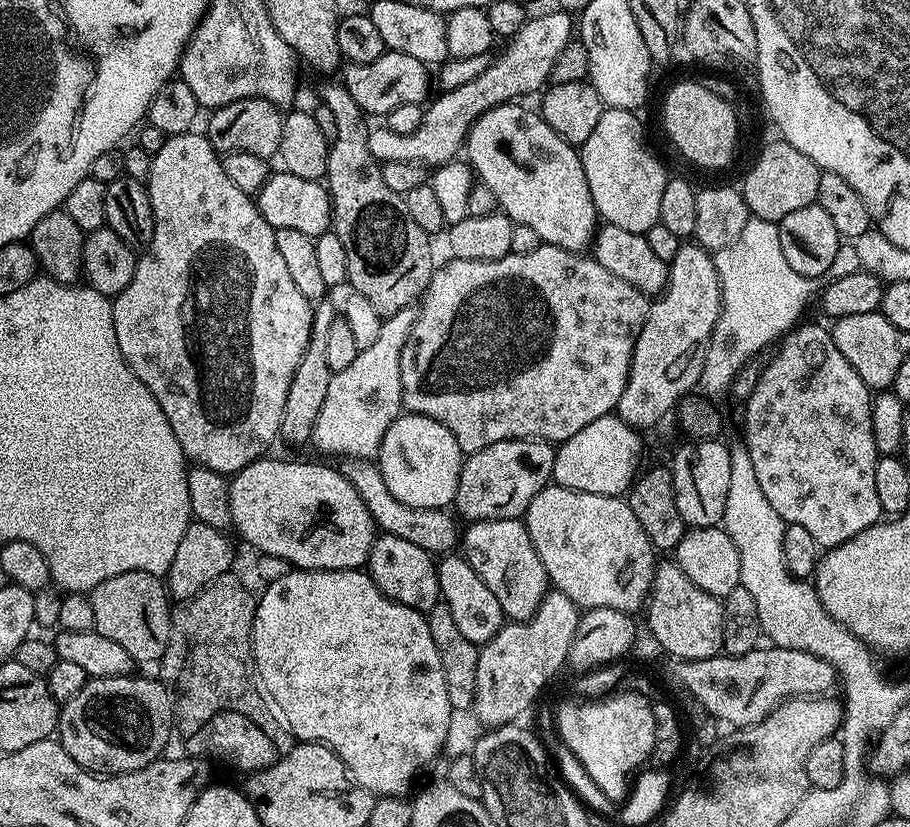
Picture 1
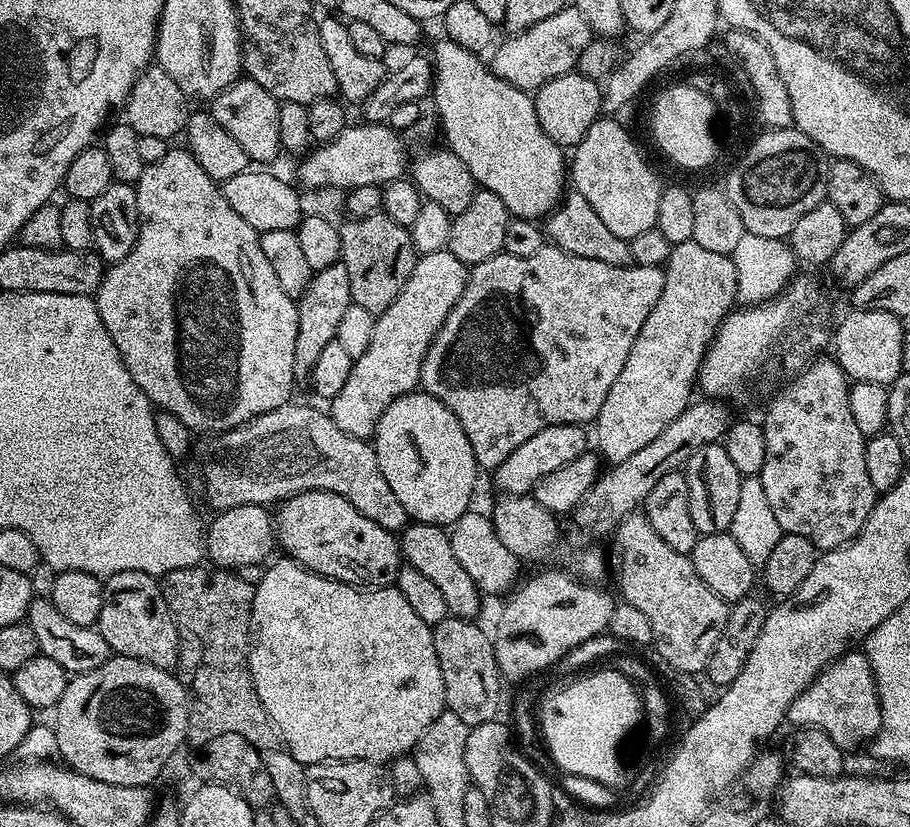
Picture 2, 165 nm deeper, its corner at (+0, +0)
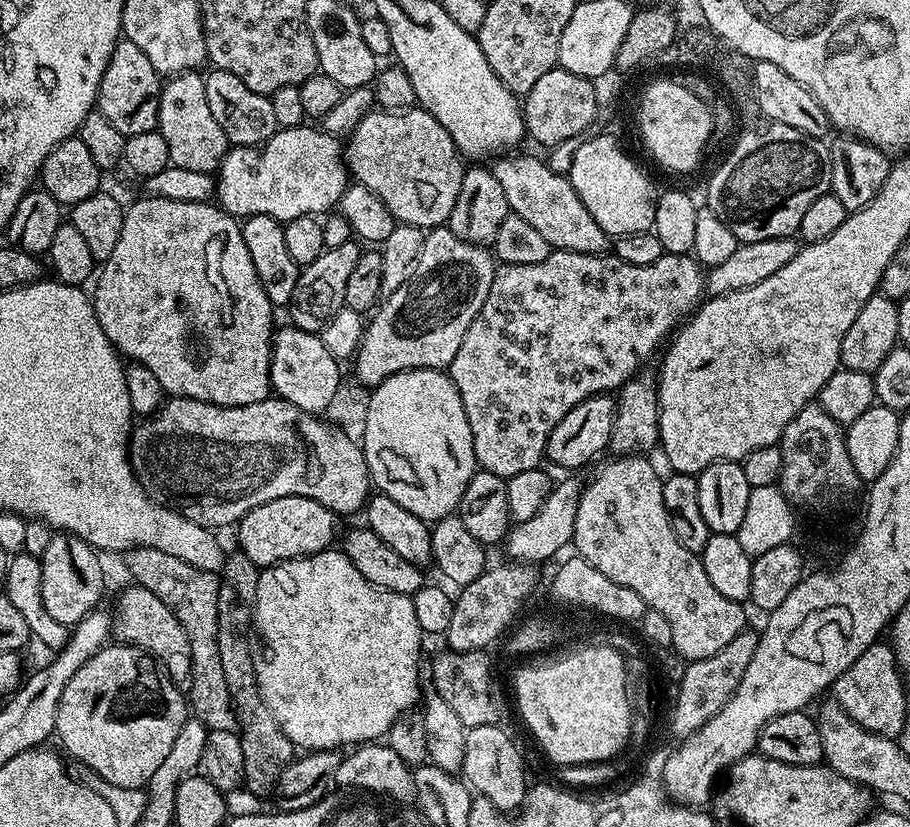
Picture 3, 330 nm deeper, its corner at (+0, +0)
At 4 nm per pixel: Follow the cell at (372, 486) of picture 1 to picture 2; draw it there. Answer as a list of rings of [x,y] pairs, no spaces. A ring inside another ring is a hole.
[[[289,402],[278,406],[274,410],[270,410],[266,414],[262,414],[258,418],[254,418],[249,424],[244,424],[241,428],[235,428],[229,432],[209,435],[207,438],[195,445],[194,457],[196,456],[196,476],[200,479],[200,492],[204,495],[206,503],[216,512],[225,512],[227,508],[234,506],[242,506],[243,504],[263,504],[272,506],[275,500],[279,502],[287,502],[291,496],[297,496],[299,492],[309,492],[310,490],[322,490],[323,492],[333,492],[342,498],[346,498],[346,502],[350,502],[350,506],[354,506],[354,510],[358,510],[362,514],[366,514],[366,518],[370,518],[370,522],[378,522],[378,526],[382,526],[386,531],[396,534],[401,531],[409,523],[410,517],[408,511],[402,506],[402,502],[398,502],[398,498],[394,498],[394,490],[390,490],[390,486],[386,482],[386,478],[382,478],[382,470],[378,466],[378,458],[376,457],[375,447],[368,440],[360,440],[357,436],[346,434],[346,430],[338,430],[338,426],[332,421],[331,415],[319,412],[316,408],[311,408],[308,404],[296,404],[297,402]]]

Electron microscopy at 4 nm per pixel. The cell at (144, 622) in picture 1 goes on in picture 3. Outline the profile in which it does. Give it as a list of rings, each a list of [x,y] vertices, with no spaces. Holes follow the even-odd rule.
[[[141,584],[128,586],[116,604],[112,631],[119,643],[128,644],[131,648],[140,648],[159,661],[166,669],[167,679],[171,680],[177,688],[184,690],[191,685],[192,655],[186,630],[182,630],[178,618],[174,618],[170,606],[166,606],[166,602],[158,598],[158,594],[146,590]]]

